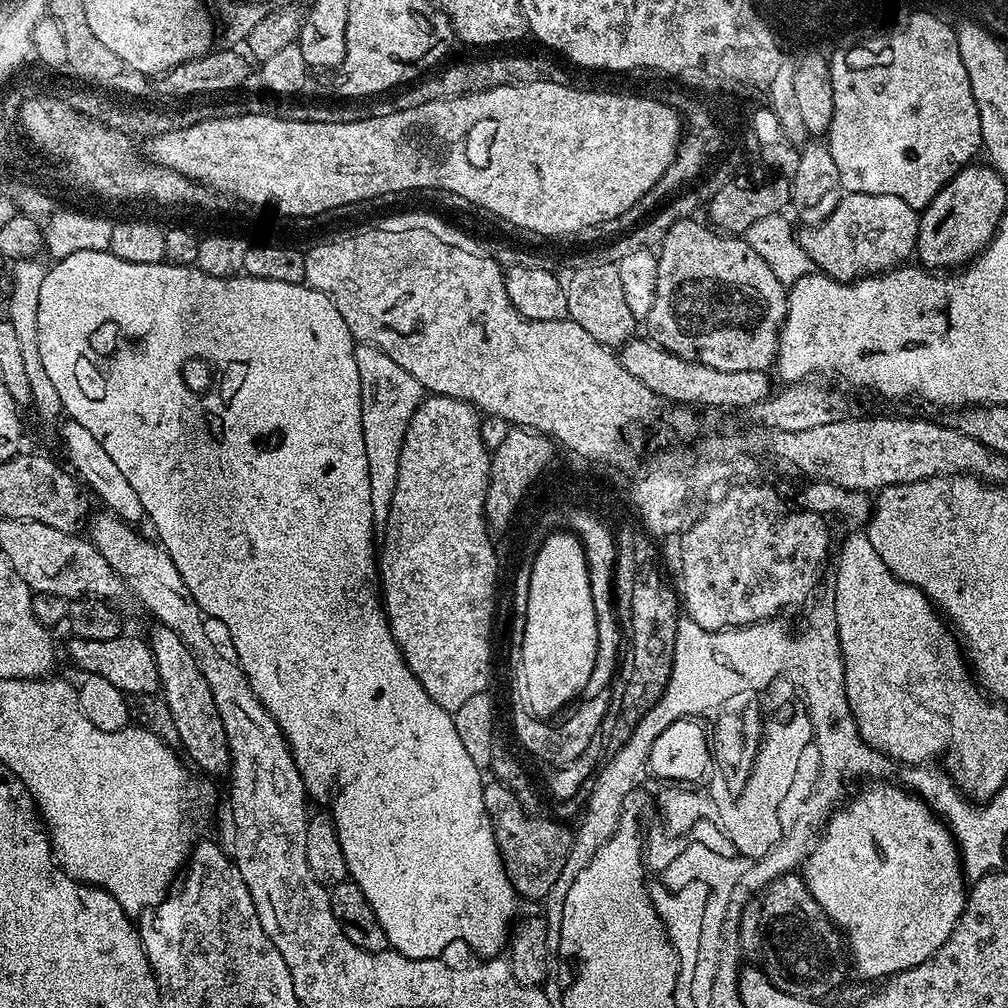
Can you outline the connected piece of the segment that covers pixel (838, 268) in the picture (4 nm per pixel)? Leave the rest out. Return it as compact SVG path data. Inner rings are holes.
M850 192L841 195L838 206L834 206L834 210L825 218L820 224L810 224L799 229L798 235L800 238L800 245L806 250L806 254L810 254L813 265L823 275L833 276L835 280L842 280L851 282L859 280L866 276L874 276L881 272L889 272L891 268L903 265L907 256L911 257L916 250L916 239L918 238L918 230L920 229L920 212L917 209L906 206L906 202L902 202L902 198L894 198L894 194L862 194L861 192Z

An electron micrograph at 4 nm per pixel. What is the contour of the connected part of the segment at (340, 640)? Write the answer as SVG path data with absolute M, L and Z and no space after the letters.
M81 250L78 254L70 254L70 258L55 261L51 266L53 268L49 267L45 271L42 290L38 294L38 349L42 356L42 367L47 371L50 382L54 382L54 387L58 390L58 398L61 399L63 411L66 413L67 419L78 422L78 426L86 426L86 430L90 430L90 434L94 434L98 446L102 446L102 450L106 450L106 454L113 460L114 466L118 466L118 470L122 470L126 482L130 482L131 489L138 494L138 498L142 501L142 510L147 523L150 522L156 527L157 537L155 536L155 539L160 547L166 550L166 554L170 554L174 566L178 566L178 574L182 574L182 582L186 582L194 602L198 602L205 617L212 619L213 616L218 623L224 624L225 630L228 631L227 639L238 654L238 662L242 666L258 702L262 702L262 706L266 706L266 710L274 718L274 722L278 722L278 726L286 738L288 748L298 766L298 774L302 778L304 789L308 791L309 797L315 803L317 800L320 803L317 805L331 816L332 825L336 827L338 834L338 842L342 846L342 854L346 858L349 877L359 886L362 894L366 894L366 902L370 902L374 914L378 914L378 922L382 922L382 930L386 930L389 949L393 952L401 952L406 958L435 960L441 955L440 951L447 944L461 940L462 943L469 944L480 955L477 957L499 957L507 949L510 933L514 927L514 921L517 919L518 897L512 889L512 880L508 876L507 868L504 867L504 859L500 856L499 846L496 845L496 835L492 829L492 823L488 812L484 809L485 781L480 780L482 769L474 766L470 754L466 754L465 748L462 747L462 738L458 738L458 730L452 721L453 713L438 706L438 702L434 702L434 698L430 698L430 694L426 694L426 690L422 690L422 682L418 682L418 678L414 678L410 666L406 666L404 655L401 654L398 642L388 625L388 616L384 613L378 571L378 552L377 549L372 549L374 521L370 506L370 470L366 466L366 438L362 438L362 406L360 405L356 344L346 322L342 322L342 314L338 314L334 302L330 302L330 298L326 298L326 294L308 287L307 283L270 282L266 278L254 278L243 274L230 278L214 278L195 266L167 262L142 266L134 262L122 262L122 258L118 258L113 252L99 252L98 250Z

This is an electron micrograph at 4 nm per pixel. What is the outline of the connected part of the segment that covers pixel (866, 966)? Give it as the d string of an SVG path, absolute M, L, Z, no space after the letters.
M876 782L873 788L868 788L865 792L860 792L848 805L845 803L842 810L837 810L828 817L822 835L817 839L813 849L808 854L808 859L802 868L802 875L810 894L822 906L822 910L829 916L832 923L840 929L843 939L846 941L847 951L850 953L850 964L857 972L859 979L864 982L868 980L880 980L895 976L898 972L905 972L930 958L950 938L954 926L960 920L964 912L964 902L966 899L966 877L964 875L964 865L960 858L960 849L956 843L955 836L948 830L948 825L941 817L935 815L927 803L919 795L905 790L903 787L895 788L892 782Z

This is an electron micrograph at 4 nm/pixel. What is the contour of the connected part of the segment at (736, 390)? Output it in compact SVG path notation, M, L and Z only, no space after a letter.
M651 338L643 339L629 340L619 349L618 355L622 366L626 366L626 370L630 370L634 378L638 378L638 382L642 382L663 401L666 399L673 400L676 404L684 404L680 406L701 404L704 408L748 408L752 410L761 400L769 399L773 391L772 384L768 381L769 373L767 371L723 372L714 370L714 366L691 364L686 358L678 358L678 354L667 352L665 348L659 348Z

